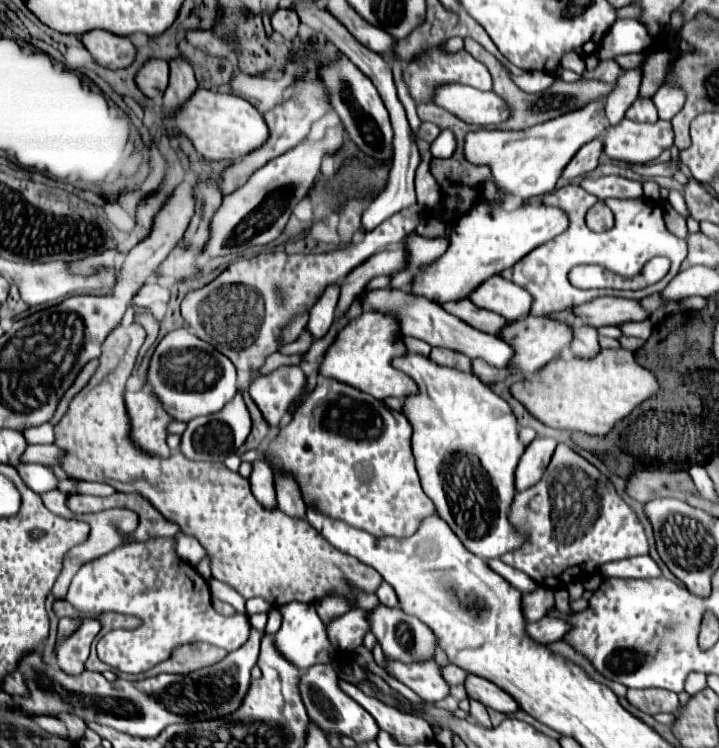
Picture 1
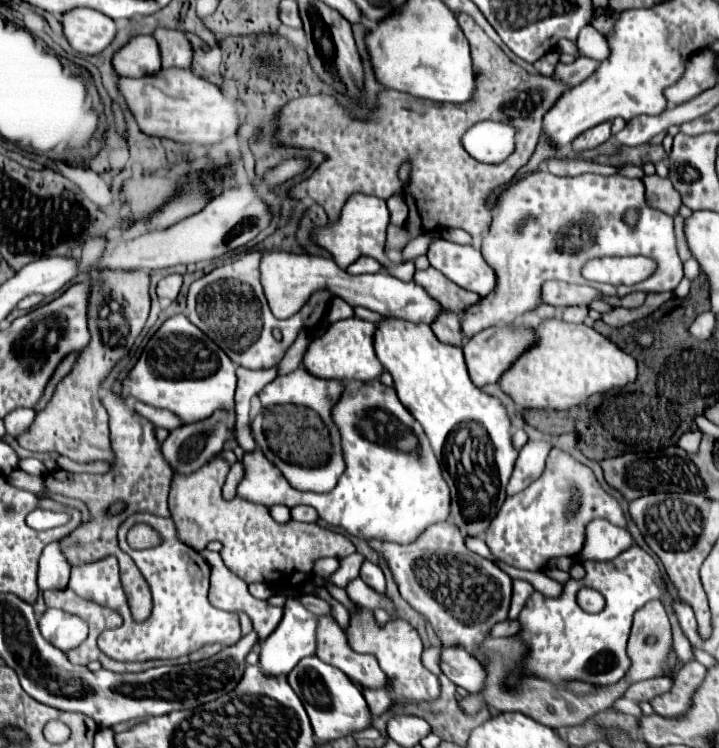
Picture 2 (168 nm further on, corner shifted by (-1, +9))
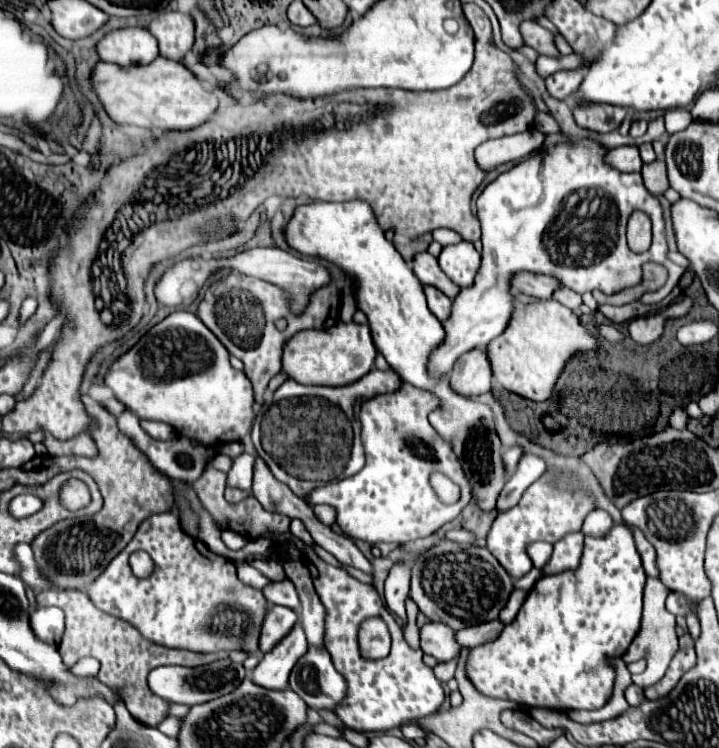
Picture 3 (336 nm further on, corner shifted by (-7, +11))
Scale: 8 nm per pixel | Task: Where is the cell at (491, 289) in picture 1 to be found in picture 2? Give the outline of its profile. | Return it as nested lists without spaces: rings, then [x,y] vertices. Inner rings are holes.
[[[434,236],[426,256],[432,268],[440,270],[464,290],[476,292],[484,298],[496,288],[496,272],[486,264],[480,250],[472,246],[460,246]]]

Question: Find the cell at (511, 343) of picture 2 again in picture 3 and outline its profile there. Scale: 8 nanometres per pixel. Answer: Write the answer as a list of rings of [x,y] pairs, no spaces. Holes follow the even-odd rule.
[[[472,350],[462,354],[450,374],[450,386],[460,396],[478,396],[490,392],[490,362],[484,350]]]

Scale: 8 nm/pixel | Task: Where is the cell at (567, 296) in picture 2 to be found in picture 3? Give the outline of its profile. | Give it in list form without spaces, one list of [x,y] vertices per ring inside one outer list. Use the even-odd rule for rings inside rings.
[[[516,272],[512,276],[512,288],[520,290],[522,294],[534,296],[534,298],[550,298],[554,292],[554,286],[558,286],[556,278],[550,278],[546,274],[534,274],[534,272]]]

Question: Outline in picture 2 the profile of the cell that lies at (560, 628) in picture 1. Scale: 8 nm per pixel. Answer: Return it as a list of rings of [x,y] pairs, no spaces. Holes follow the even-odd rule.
[[[506,620],[506,622],[500,622],[494,626],[492,630],[492,636],[512,636],[512,634],[518,634],[522,630],[522,624],[518,620]]]

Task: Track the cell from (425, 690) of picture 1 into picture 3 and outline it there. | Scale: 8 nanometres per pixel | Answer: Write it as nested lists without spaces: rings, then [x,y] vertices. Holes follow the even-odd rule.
[[[290,530],[284,534],[270,532],[270,536],[276,538],[280,544],[292,544],[302,552],[302,556],[306,558],[306,566],[310,570],[316,594],[320,596],[320,602],[326,610],[324,646],[332,654],[334,666],[344,676],[348,686],[344,700],[334,708],[334,714],[342,720],[342,724],[356,732],[386,732],[410,720],[434,714],[444,702],[442,684],[436,680],[432,668],[428,668],[422,662],[422,652],[412,650],[406,644],[402,628],[392,618],[390,610],[382,604],[376,588],[372,584],[362,584],[342,568],[336,568],[324,562],[310,546],[306,546],[300,538],[292,536]],[[372,616],[380,616],[386,622],[392,636],[392,650],[386,658],[380,658],[380,660],[368,660],[358,650],[360,624]]]

